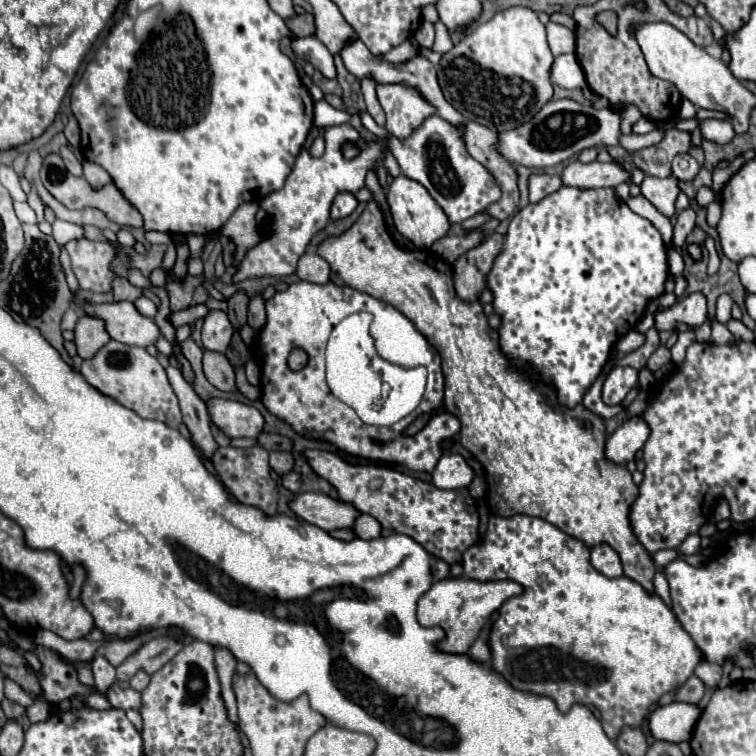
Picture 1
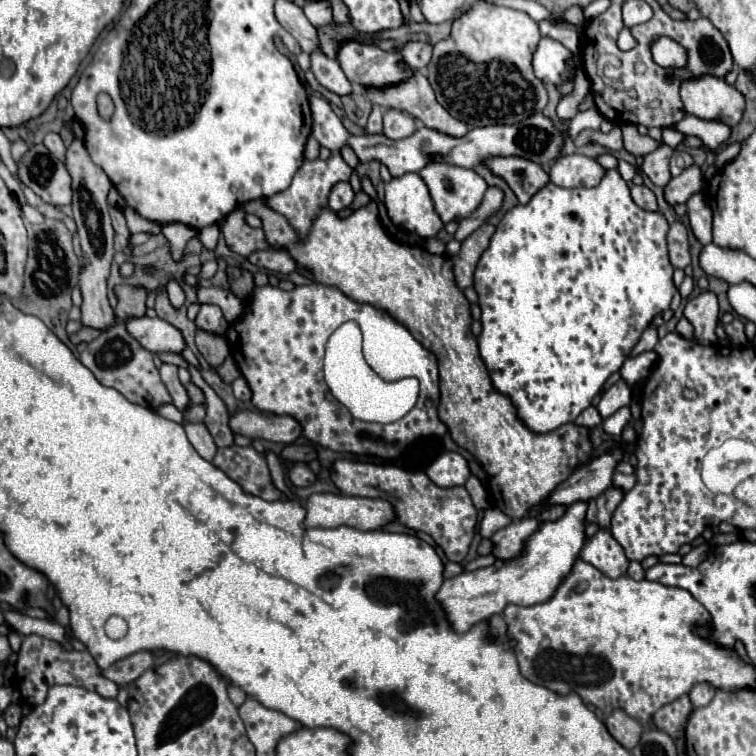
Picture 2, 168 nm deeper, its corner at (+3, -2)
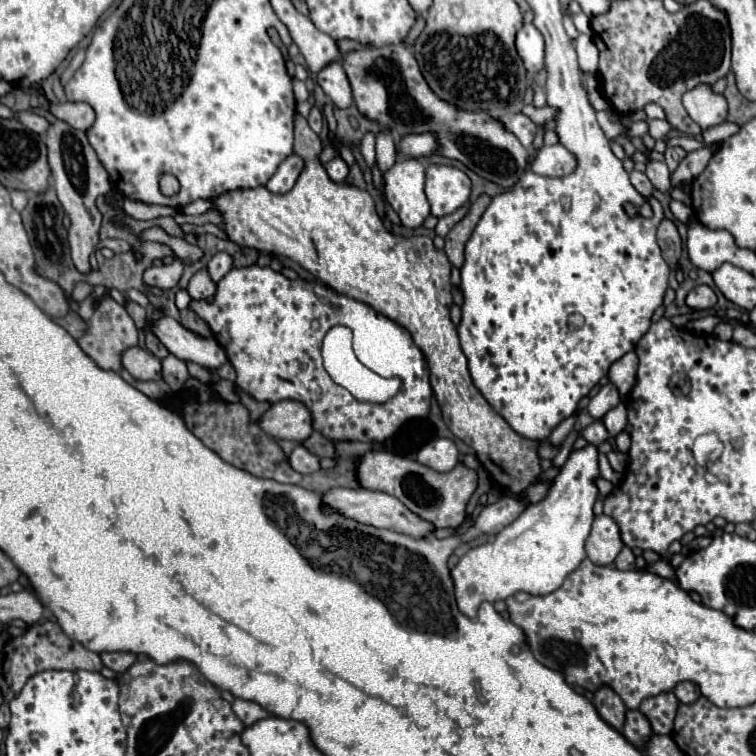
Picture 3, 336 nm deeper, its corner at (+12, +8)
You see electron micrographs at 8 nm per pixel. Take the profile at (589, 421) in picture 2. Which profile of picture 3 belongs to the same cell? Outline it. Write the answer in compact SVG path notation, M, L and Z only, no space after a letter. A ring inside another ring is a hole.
M572 414L572 416L568 416L566 420L562 420L562 422L552 430L552 434L550 434L550 442L552 442L552 444L562 444L564 438L572 432L576 418L578 418L578 414Z

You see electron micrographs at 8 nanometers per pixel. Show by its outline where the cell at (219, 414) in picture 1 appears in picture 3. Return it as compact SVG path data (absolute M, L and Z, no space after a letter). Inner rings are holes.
M282 400L264 412L260 418L260 428L272 438L302 442L312 434L312 418L304 404Z

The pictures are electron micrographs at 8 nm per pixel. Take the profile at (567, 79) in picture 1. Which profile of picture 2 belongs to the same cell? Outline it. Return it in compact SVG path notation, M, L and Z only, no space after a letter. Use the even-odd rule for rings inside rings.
M541 38L533 52L535 76L545 84L557 84L557 80L561 80L561 72L565 72L565 56L571 56L571 52L561 42Z

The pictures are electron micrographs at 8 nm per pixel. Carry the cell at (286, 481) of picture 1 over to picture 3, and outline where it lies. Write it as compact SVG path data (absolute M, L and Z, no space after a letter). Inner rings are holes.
M298 444L298 446L292 450L288 462L290 462L290 466L292 466L296 472L300 472L300 474L310 474L310 472L320 470L320 460L318 460L318 456L310 454L302 444Z

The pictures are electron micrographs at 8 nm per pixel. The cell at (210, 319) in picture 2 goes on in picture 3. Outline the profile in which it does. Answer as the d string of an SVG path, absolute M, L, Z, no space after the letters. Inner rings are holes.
M200 270L192 276L192 280L188 284L188 294L190 294L192 300L208 300L216 294L216 286L210 280L206 270Z

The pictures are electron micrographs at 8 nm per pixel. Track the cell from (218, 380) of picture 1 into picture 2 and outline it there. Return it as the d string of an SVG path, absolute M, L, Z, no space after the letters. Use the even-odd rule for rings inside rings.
M197 330L195 334L195 344L199 348L199 352L203 354L203 358L211 364L211 366L221 366L223 360L229 354L229 346L227 340L219 334L211 334L205 330Z

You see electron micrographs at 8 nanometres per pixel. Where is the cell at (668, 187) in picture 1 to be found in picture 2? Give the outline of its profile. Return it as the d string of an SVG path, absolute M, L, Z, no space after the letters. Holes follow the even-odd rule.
M697 164L685 168L681 176L673 178L663 190L665 190L665 200L673 206L679 202L687 202L695 192L701 192L705 186L705 178L701 174L701 168Z

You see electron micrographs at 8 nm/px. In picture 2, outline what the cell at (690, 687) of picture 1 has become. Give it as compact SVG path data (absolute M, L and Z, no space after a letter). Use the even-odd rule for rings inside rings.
M681 696L679 700L659 708L653 714L653 724L665 734L669 734L673 740L677 740L677 738L683 738L685 734L685 720L689 712L691 712L691 700L689 696Z

